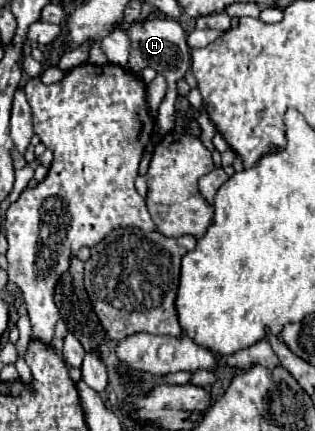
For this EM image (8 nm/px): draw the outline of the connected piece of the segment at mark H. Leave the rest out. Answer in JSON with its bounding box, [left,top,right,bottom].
[126,18,190,134]

